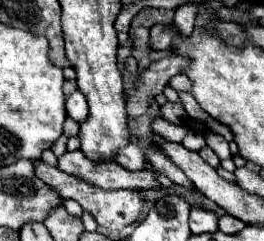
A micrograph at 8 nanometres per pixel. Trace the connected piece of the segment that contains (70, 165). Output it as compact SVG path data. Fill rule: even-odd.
M80 151L64 153L58 159L56 167L60 171L74 175L104 191L118 191L118 189L140 191L140 189L160 189L162 187L158 181L158 175L154 171L148 171L148 169L128 171L112 161L110 163L108 161L90 161Z

